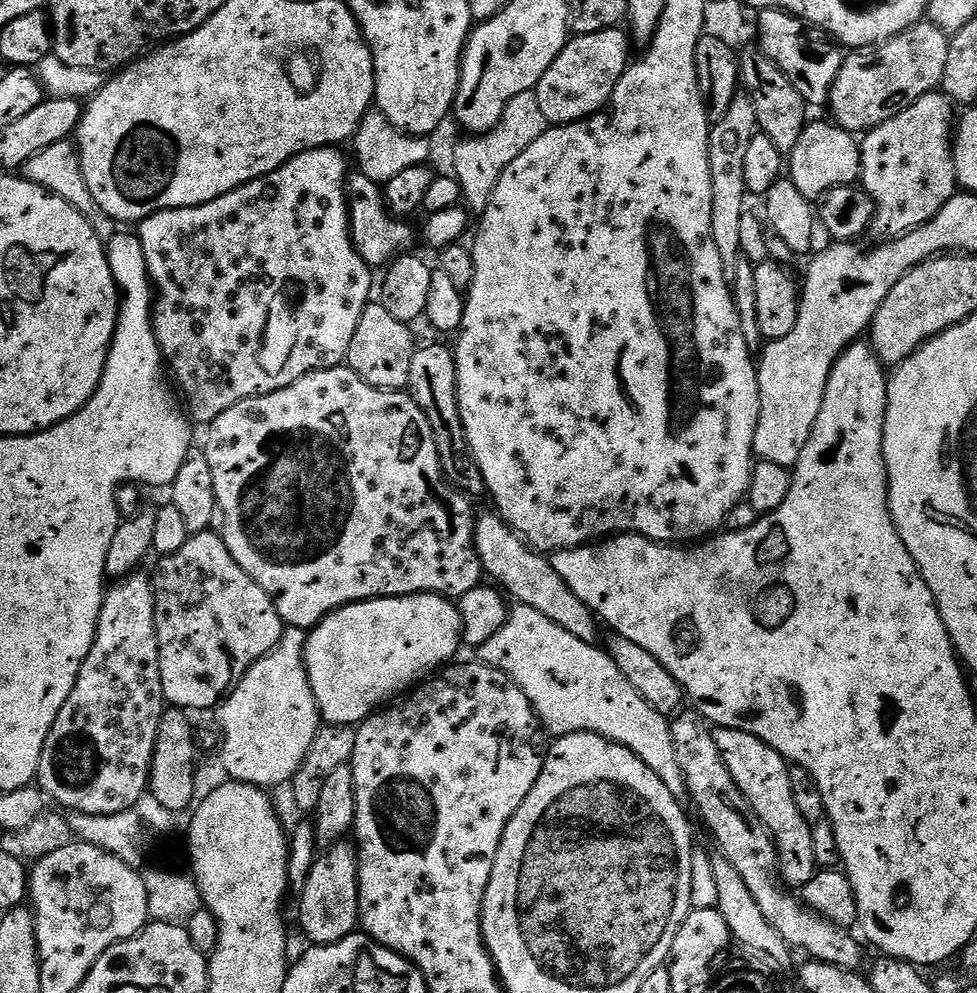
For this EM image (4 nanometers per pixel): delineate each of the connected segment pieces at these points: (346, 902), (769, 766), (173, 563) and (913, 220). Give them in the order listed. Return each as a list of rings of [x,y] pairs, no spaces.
[[[341,842],[321,851],[298,900],[298,928],[311,938],[313,945],[333,944],[353,935],[360,922],[360,862],[357,849],[351,843]]]
[[[716,728],[712,737],[714,742],[718,742],[718,750],[722,750],[722,762],[726,762],[734,782],[738,782],[738,790],[742,790],[742,794],[752,804],[756,817],[771,830],[772,836],[776,840],[776,852],[780,855],[780,879],[789,889],[803,889],[804,884],[810,882],[810,878],[814,878],[817,874],[818,853],[816,841],[812,839],[812,828],[806,822],[806,818],[802,818],[802,813],[799,812],[798,806],[794,802],[794,789],[790,786],[788,761],[782,754],[778,754],[778,750],[766,746],[766,742],[762,742],[754,734],[746,734],[742,730]]]
[[[209,530],[189,535],[186,546],[182,546],[182,550],[178,550],[178,554],[163,557],[159,563],[156,572],[151,573],[151,578],[154,598],[156,599],[156,633],[158,634],[160,673],[162,674],[162,690],[165,701],[173,709],[191,710],[193,713],[195,713],[194,711],[200,712],[203,708],[213,707],[212,709],[215,709],[224,697],[232,691],[236,681],[245,676],[248,668],[254,666],[254,662],[258,662],[266,654],[270,654],[270,650],[274,650],[274,646],[278,646],[286,625],[278,614],[274,602],[266,594],[266,590],[262,590],[262,586],[258,586],[258,582],[254,582],[254,578],[250,578],[250,574],[246,574],[246,570],[242,570],[242,566],[238,566],[238,562],[234,562],[230,550],[224,544],[224,537],[219,531]]]
[[[937,90],[918,98],[914,106],[902,110],[890,122],[882,122],[882,126],[872,129],[863,137],[860,144],[860,179],[863,190],[876,203],[876,216],[871,223],[871,235],[876,235],[877,241],[895,240],[930,222],[950,198],[957,195],[956,171],[952,157],[954,143],[954,116],[952,120],[953,101]]]

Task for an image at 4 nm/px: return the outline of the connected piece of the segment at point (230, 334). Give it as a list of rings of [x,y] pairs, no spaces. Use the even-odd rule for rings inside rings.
[[[336,146],[311,148],[308,152],[290,158],[290,162],[286,162],[278,170],[244,184],[241,188],[235,188],[230,194],[214,198],[214,202],[206,202],[193,208],[167,208],[139,221],[138,235],[142,242],[142,254],[146,258],[148,278],[154,285],[152,328],[156,331],[156,341],[160,353],[164,356],[167,371],[186,405],[187,415],[197,425],[212,424],[214,418],[222,414],[222,410],[230,410],[230,406],[246,398],[277,392],[298,382],[298,378],[302,378],[308,372],[317,372],[319,368],[339,368],[347,361],[350,342],[354,339],[354,330],[358,330],[358,321],[362,319],[366,306],[374,296],[374,280],[372,284],[374,272],[352,244],[348,193],[350,160],[349,157],[347,160],[340,151],[341,149]]]

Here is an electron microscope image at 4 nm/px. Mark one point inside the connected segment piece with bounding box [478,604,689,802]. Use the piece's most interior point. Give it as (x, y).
(573, 686)

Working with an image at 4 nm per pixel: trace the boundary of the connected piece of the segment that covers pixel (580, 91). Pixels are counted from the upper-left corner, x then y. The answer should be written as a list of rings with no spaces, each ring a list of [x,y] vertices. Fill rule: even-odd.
[[[620,28],[585,36],[573,35],[569,39],[562,54],[554,58],[554,66],[542,74],[534,89],[538,107],[542,109],[542,114],[546,114],[549,125],[573,124],[609,107],[614,86],[618,86],[624,69],[630,63],[628,44],[630,45],[629,33]]]

